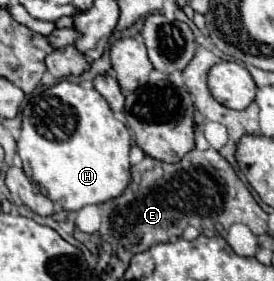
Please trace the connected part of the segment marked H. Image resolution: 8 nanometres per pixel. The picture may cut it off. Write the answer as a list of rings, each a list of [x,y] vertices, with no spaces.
[[[58,82],[56,86],[44,88],[26,100],[22,110],[18,156],[30,166],[32,180],[42,186],[54,204],[60,204],[64,210],[80,210],[88,204],[102,204],[114,196],[120,196],[130,184],[130,142],[130,130],[114,118],[114,112],[94,88],[86,90],[72,82]]]

